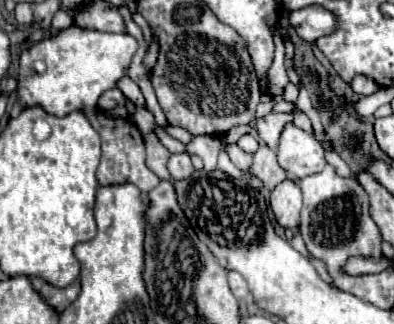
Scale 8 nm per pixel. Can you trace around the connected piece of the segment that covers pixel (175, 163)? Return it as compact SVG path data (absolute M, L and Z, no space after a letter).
M174 153L168 159L168 171L172 175L172 179L188 179L188 175L192 175L194 167L190 163L190 155L188 153Z

